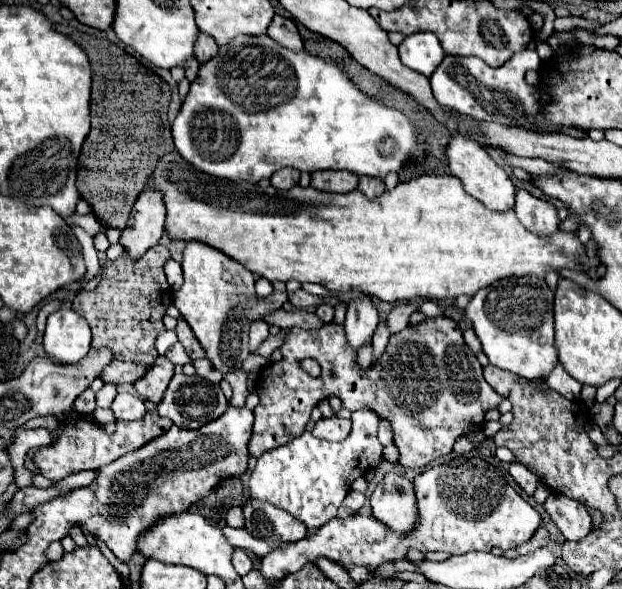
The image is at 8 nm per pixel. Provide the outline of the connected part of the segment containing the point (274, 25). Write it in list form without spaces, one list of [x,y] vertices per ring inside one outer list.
[[[275,16],[271,20],[271,26],[267,30],[267,34],[279,42],[281,46],[285,48],[291,48],[291,50],[303,50],[303,40],[299,36],[299,30],[295,26],[295,22],[291,18],[283,18],[283,16]]]

